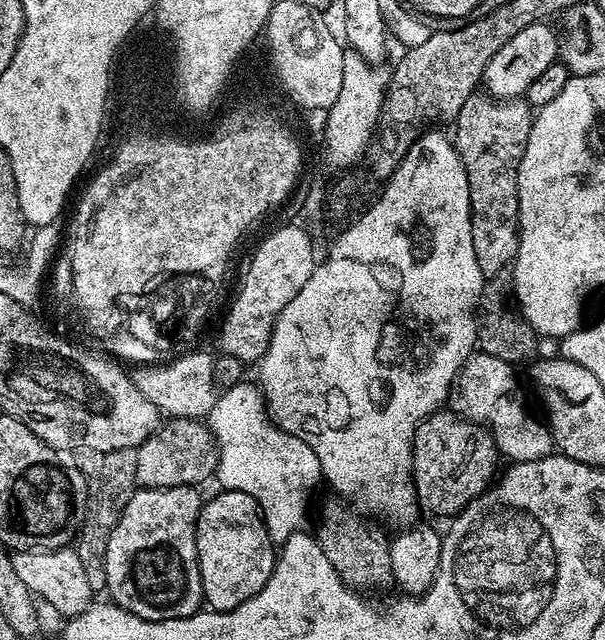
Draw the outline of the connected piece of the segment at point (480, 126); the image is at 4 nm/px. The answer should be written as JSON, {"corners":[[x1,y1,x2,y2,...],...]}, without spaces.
{"corners":[[474,94,470,98,466,98,466,106,462,106,462,110,456,116,454,127,456,133,451,133,450,139,456,146,456,154,465,170,465,180,468,183,469,190,469,212,470,212,470,234,472,235,472,246,474,258,478,260,478,266,482,270,485,278,504,272,516,259,516,251,518,250,518,186,516,185,516,167,522,162,522,154,526,150,526,142,530,136,532,129,532,118,534,112,529,108,527,100,517,98,515,100,498,100,487,94]]}

